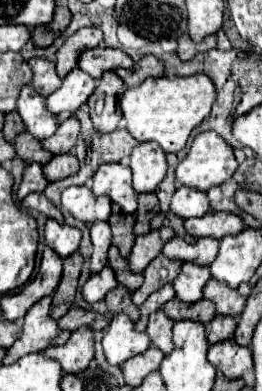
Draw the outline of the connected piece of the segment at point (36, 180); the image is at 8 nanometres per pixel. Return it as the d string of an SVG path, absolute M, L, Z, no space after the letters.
M38 163L28 165L28 167L24 169L24 179L22 179L22 183L20 183L20 187L18 187L18 193L16 193L18 201L22 201L28 193L42 193L48 183L50 183L50 181L46 179L42 165L38 165Z

